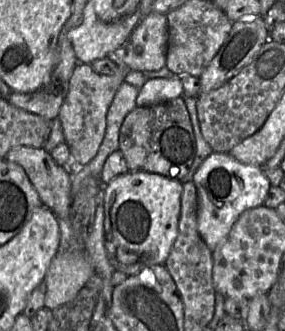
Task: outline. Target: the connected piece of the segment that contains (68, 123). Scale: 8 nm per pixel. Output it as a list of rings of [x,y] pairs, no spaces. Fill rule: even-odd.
[[[78,63],[75,66],[57,118],[61,122],[65,142],[70,147],[72,161],[76,164],[86,165],[98,153],[106,132],[108,109],[130,70],[123,64],[118,66],[118,71],[114,75],[105,76],[96,73],[91,64]]]

